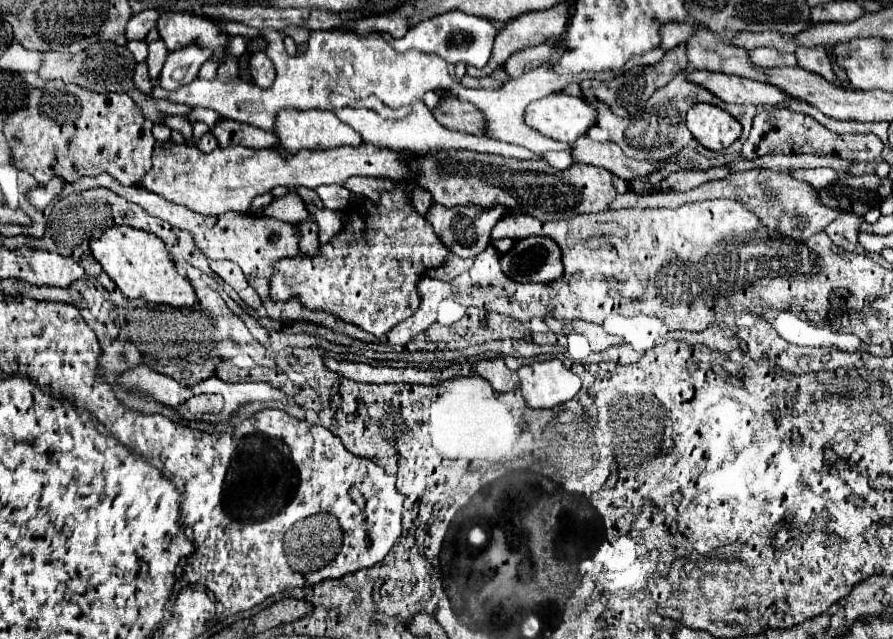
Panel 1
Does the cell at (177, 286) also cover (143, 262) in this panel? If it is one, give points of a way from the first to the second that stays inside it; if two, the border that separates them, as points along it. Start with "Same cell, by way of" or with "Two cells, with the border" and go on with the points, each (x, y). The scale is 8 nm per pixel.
Same cell, by way of (155, 278)

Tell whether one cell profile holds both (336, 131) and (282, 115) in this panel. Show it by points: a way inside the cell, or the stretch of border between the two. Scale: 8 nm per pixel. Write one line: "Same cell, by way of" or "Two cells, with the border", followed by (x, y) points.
Same cell, by way of (308, 143)

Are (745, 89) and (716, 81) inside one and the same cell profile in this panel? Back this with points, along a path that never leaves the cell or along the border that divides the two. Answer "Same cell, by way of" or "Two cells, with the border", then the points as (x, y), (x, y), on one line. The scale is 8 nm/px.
Same cell, by way of (731, 86)

